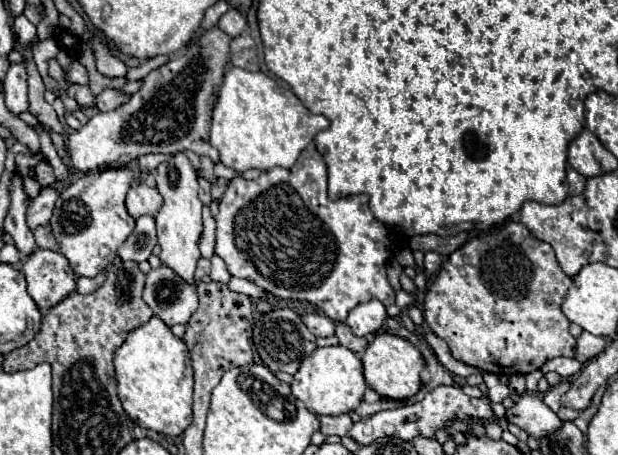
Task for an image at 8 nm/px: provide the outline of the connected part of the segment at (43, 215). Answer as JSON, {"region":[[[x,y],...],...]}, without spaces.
{"region":[[[43,187],[41,193],[35,199],[31,199],[31,203],[27,207],[27,225],[29,225],[31,231],[37,229],[39,225],[49,223],[49,219],[53,215],[53,207],[55,207],[57,197],[59,197],[57,189]]]}

